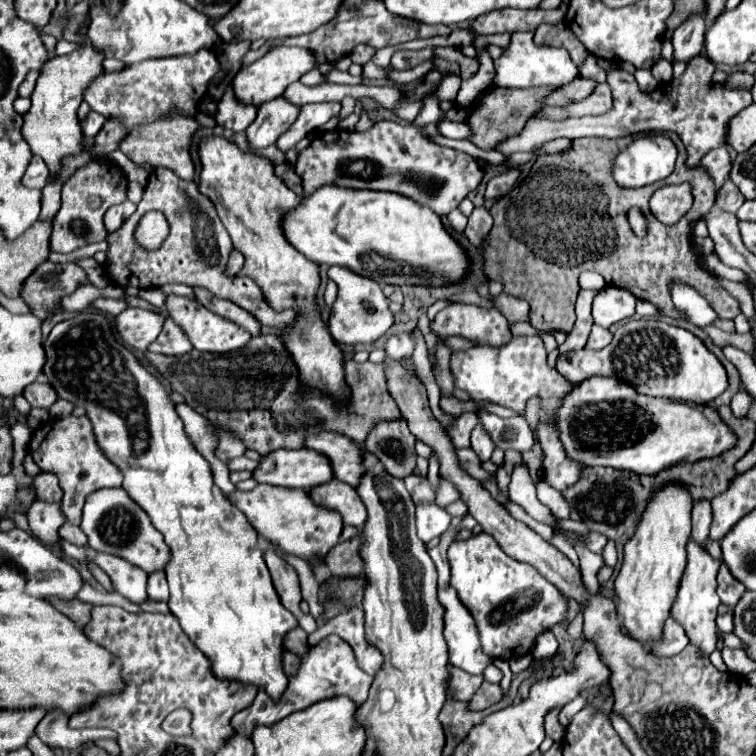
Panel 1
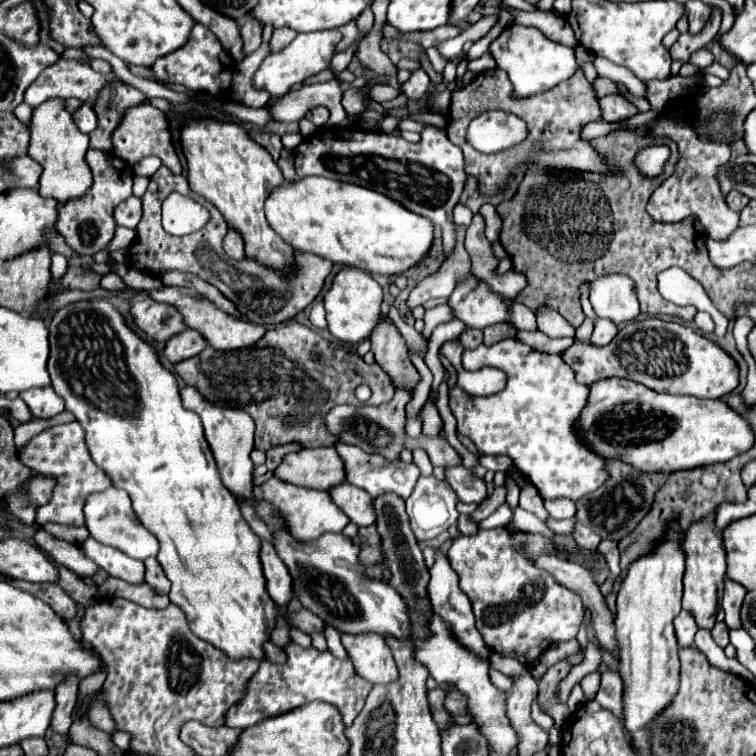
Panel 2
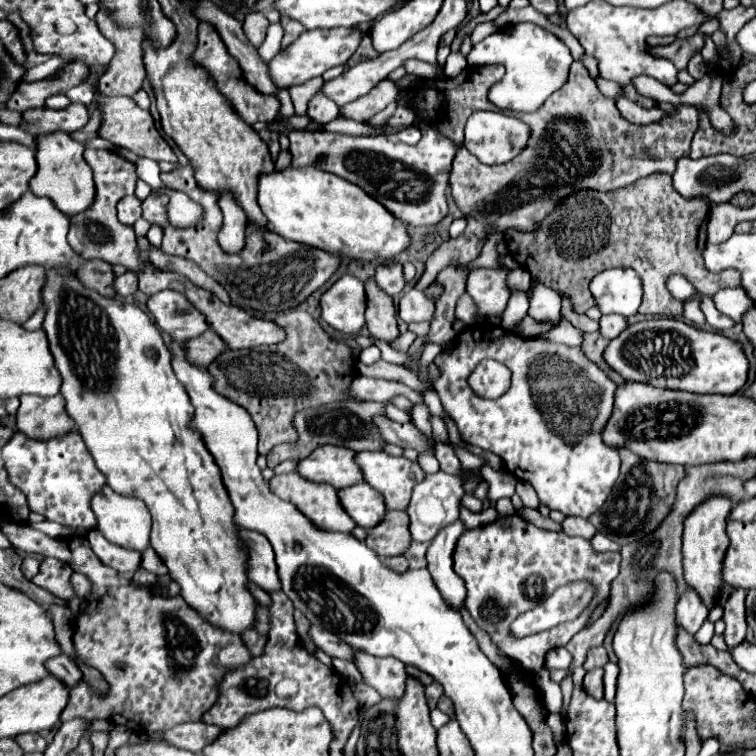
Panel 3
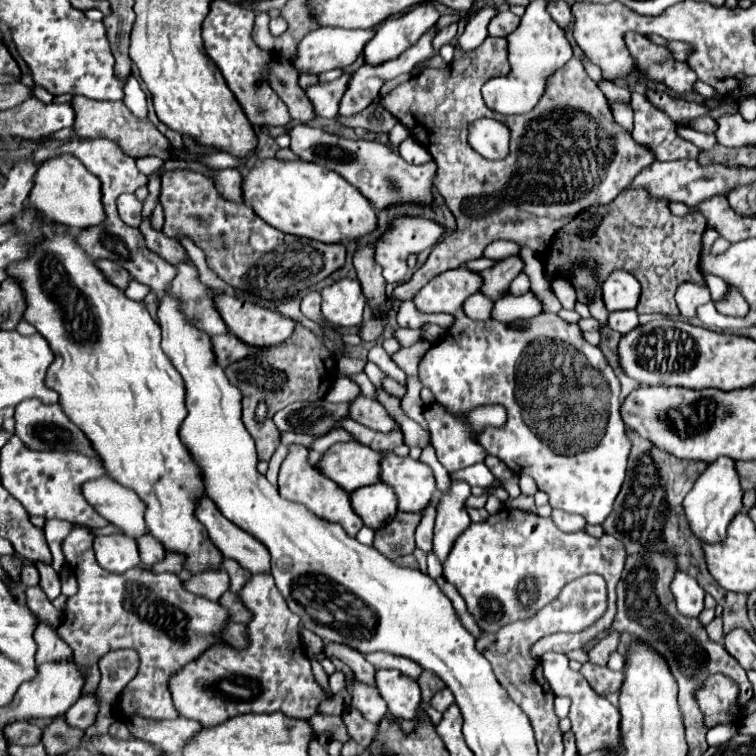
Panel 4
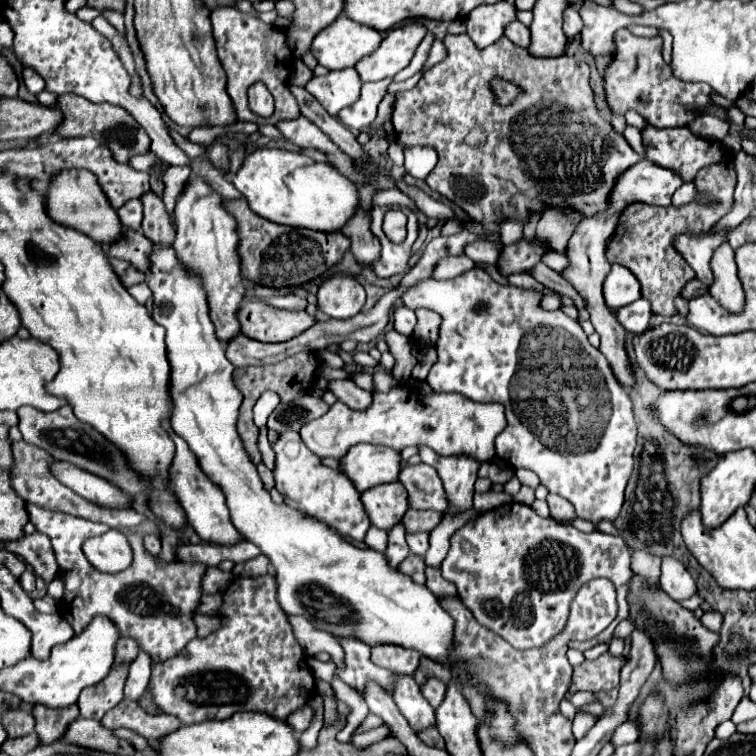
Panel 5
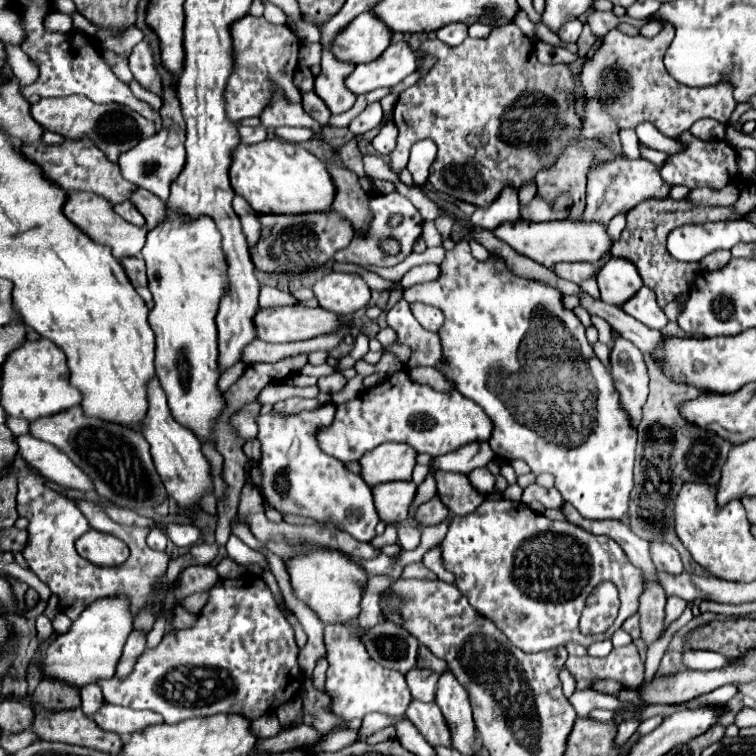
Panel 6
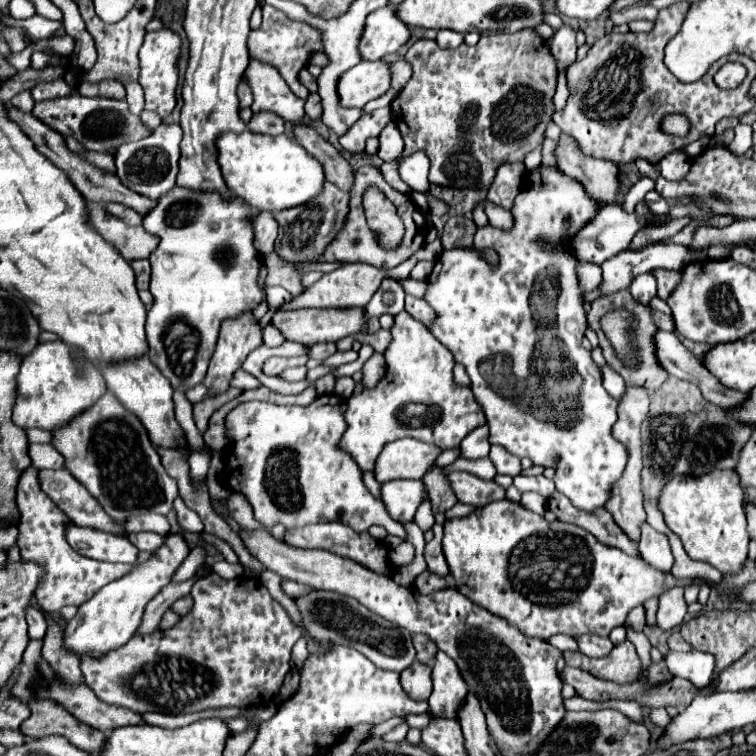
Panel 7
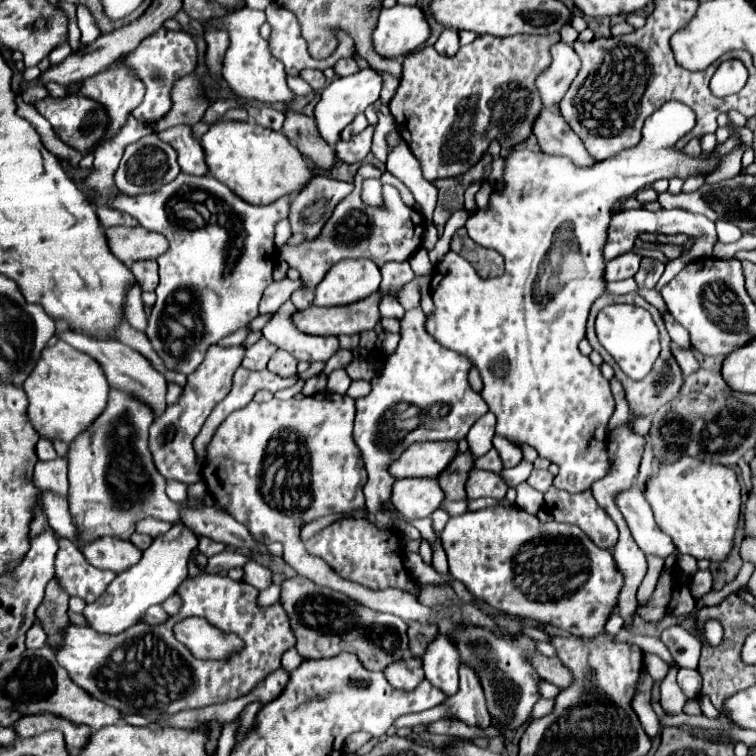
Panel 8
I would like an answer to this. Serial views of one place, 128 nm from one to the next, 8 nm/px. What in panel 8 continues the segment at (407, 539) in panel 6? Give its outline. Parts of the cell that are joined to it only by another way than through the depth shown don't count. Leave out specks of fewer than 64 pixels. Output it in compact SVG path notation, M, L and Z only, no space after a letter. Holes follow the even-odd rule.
M320 392L316 396L308 396L304 400L276 400L272 398L270 402L250 402L248 406L240 408L240 410L234 410L216 430L212 442L208 444L208 462L206 466L202 468L204 472L204 482L208 486L208 490L216 496L216 500L228 508L230 516L234 516L238 522L246 524L246 528L252 532L252 536L256 536L256 540L260 540L260 544L268 546L272 542L282 542L284 544L284 560L288 564L294 564L294 570L300 574L300 576L308 576L310 580L314 580L316 584L320 586L328 586L332 590L340 590L342 592L342 586L344 586L344 578L340 578L334 570L328 570L328 566L318 558L318 556L312 556L304 550L304 544L300 540L300 530L302 526L306 526L308 522L316 520L316 518L322 518L322 516L328 516L328 514L342 514L342 516L350 516L354 514L356 510L364 510L366 504L364 504L364 480L366 480L366 470L364 470L364 464L362 464L362 458L360 458L360 450L356 448L354 440L352 440L352 426L354 426L354 414L356 414L356 408L354 408L354 400L350 396L342 396L342 394L334 394L334 392Z

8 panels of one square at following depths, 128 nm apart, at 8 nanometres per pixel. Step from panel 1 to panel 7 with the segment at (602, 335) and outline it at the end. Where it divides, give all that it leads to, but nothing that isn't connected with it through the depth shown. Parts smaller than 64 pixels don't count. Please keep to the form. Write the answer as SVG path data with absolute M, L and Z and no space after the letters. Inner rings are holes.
M646 272L646 274L638 276L628 290L630 290L630 294L634 296L636 302L650 308L650 300L656 296L656 280L654 280L654 276L650 272ZM650 308L650 314L652 314L652 320L654 320L656 328L660 328L660 330L674 330L672 316L666 316L666 314L662 314L662 312L654 310L654 308Z

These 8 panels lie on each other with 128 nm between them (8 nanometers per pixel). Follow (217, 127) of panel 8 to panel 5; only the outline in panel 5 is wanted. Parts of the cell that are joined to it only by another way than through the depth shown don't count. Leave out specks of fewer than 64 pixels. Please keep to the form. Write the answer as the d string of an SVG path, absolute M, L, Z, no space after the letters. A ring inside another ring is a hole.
M258 148L244 158L244 164L232 178L232 184L258 216L282 226L338 232L346 226L354 212L360 210L358 188L346 176L330 164L314 162L298 152Z

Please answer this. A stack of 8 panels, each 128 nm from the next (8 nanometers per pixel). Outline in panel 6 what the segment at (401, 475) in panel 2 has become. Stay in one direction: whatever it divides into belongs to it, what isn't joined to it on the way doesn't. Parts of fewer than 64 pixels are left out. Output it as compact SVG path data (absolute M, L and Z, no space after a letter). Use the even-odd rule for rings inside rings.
M436 472L436 494L444 506L448 506L452 516L464 516L474 512L482 502L484 494L476 492L468 476L458 476L454 472Z

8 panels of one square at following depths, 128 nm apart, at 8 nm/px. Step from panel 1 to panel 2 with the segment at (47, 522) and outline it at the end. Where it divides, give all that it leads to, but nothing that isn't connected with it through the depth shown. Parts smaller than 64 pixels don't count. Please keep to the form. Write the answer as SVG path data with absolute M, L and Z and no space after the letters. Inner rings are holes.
M38 528L36 534L36 544L56 562L56 564L62 564L70 570L76 570L80 576L90 576L94 574L98 568L96 564L92 564L92 560L88 560L82 552L80 552L80 546L76 544L70 544L70 542L64 542L56 536L52 536L50 532L46 532L44 528Z

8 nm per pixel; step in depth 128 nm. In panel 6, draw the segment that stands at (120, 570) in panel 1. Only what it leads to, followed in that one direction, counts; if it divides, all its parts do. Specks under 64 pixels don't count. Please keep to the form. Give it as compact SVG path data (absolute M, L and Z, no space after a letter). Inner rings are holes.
M98 530L86 532L80 540L76 540L76 550L82 558L90 560L96 566L106 566L106 568L120 566L130 556L128 546L120 538Z

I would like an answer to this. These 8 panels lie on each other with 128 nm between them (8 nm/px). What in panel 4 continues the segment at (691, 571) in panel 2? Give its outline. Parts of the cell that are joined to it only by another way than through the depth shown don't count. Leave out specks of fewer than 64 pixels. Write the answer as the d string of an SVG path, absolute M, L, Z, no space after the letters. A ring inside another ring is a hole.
M718 458L716 462L708 464L708 468L700 474L694 488L684 498L684 512L690 524L690 532L708 544L722 542L726 538L726 530L730 520L742 510L742 488L736 476L734 462L730 458Z

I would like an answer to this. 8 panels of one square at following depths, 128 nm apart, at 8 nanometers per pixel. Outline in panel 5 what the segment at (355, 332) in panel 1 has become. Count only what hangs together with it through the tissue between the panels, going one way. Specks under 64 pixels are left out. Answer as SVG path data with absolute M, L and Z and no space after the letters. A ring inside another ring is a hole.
M336 274L318 287L318 308L330 318L346 320L356 316L366 304L362 284L345 274Z

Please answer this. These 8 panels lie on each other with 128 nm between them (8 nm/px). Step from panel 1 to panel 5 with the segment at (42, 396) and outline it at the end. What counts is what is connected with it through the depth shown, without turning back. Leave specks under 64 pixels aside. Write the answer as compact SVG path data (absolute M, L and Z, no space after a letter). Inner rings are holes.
M22 406L22 408L18 408L18 428L22 432L24 442L50 452L58 460L70 462L82 470L88 470L96 476L116 482L118 488L124 488L126 492L132 492L134 496L146 488L144 480L140 480L136 474L132 474L130 468L126 468L126 460L120 454L120 450L114 444L106 446L106 440L94 428L76 420L70 406L62 406L54 412L42 412L32 406Z

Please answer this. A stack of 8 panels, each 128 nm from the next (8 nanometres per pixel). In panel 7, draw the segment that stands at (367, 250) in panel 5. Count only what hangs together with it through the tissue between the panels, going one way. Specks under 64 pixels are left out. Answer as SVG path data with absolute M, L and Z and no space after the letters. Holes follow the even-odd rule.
M294 126L294 138L300 142L300 146L306 148L310 156L314 156L326 174L326 180L336 184L342 192L352 192L354 186L354 170L350 162L326 140L320 138L312 128L306 126Z

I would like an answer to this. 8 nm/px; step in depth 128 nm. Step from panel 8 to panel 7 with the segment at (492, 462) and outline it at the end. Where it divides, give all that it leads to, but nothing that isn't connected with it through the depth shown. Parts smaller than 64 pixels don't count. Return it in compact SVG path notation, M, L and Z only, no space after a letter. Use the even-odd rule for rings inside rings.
M488 458L476 460L476 462L474 462L474 460L456 460L456 462L452 462L450 466L446 466L446 472L448 472L448 474L454 472L454 470L470 472L470 474L482 478L482 480L492 480L492 478L496 476L496 468L494 468L494 464L492 464Z

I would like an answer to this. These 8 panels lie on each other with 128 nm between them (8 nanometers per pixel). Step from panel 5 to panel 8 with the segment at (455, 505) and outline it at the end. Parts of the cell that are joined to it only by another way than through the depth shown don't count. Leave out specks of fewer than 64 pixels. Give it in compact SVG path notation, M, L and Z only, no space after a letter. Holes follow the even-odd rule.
M486 412L468 432L466 440L468 440L468 450L474 458L484 456L490 448L492 448L492 438L494 438L494 426L496 426L496 418L492 416L492 412Z

